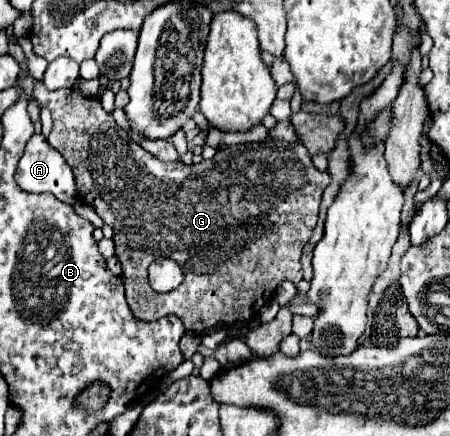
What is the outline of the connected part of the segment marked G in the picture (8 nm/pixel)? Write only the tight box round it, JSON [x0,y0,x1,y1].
[33,79,331,333]

